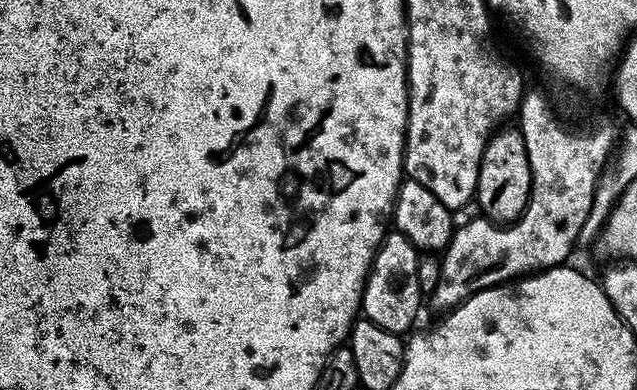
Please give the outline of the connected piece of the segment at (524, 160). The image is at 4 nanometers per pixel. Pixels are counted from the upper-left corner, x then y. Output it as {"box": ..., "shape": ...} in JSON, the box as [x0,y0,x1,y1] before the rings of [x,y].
{"box":[475,127,531,224],"shape":[[[500,127],[485,146],[485,154],[481,154],[475,191],[475,200],[479,203],[480,213],[495,224],[511,224],[526,210],[530,197],[531,167],[529,154],[525,150],[525,138],[519,133],[518,127]]]}

